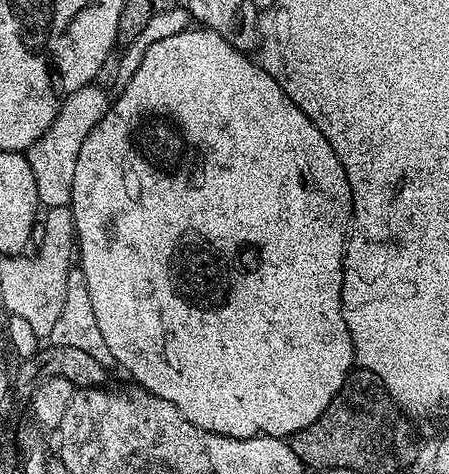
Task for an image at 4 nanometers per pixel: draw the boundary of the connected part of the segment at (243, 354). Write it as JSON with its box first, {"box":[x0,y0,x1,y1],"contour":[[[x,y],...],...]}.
{"box":[70,25,355,439],"contour":[[[201,25],[191,26],[180,33],[172,33],[172,37],[164,37],[155,43],[149,43],[141,52],[136,73],[117,92],[116,98],[111,102],[108,113],[100,117],[96,129],[88,133],[84,140],[84,145],[80,149],[80,157],[76,157],[76,177],[72,181],[72,197],[70,198],[70,212],[74,218],[74,234],[76,236],[76,259],[84,273],[84,281],[88,285],[88,294],[92,300],[92,313],[96,317],[96,326],[100,328],[100,337],[104,337],[104,342],[108,344],[108,349],[112,349],[112,357],[115,364],[123,367],[131,375],[133,382],[151,391],[156,397],[168,401],[168,405],[176,405],[192,425],[200,425],[200,429],[208,429],[212,433],[220,433],[224,437],[236,437],[237,439],[247,439],[257,435],[276,435],[279,437],[289,437],[300,429],[312,425],[324,409],[336,397],[336,393],[344,385],[344,381],[349,377],[351,371],[355,370],[354,346],[352,337],[348,333],[348,325],[342,316],[342,260],[348,246],[348,234],[346,227],[352,223],[352,193],[348,185],[348,177],[344,173],[344,165],[340,165],[340,157],[328,145],[324,133],[316,129],[316,125],[309,117],[300,110],[295,103],[287,97],[284,89],[276,85],[274,78],[262,68],[262,64],[255,61],[247,52],[237,51],[220,33],[207,31]]]}

